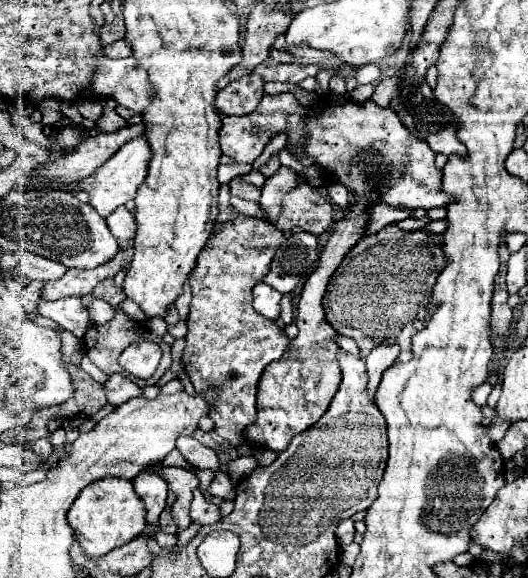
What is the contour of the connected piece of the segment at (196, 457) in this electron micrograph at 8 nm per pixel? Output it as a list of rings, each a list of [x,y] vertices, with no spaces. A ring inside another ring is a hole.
[[[180,437],[176,447],[178,447],[178,451],[184,455],[184,459],[190,465],[196,465],[200,469],[214,469],[214,471],[218,471],[218,467],[220,467],[218,455],[212,449],[204,447],[194,437]]]

